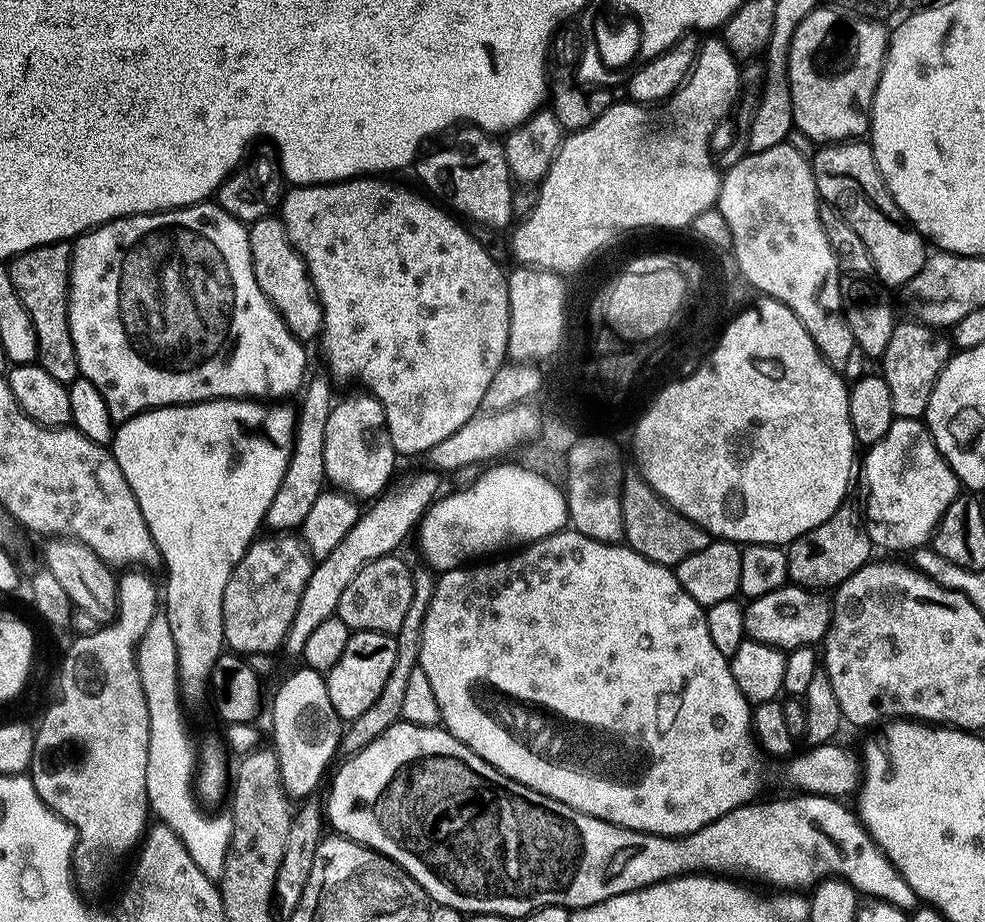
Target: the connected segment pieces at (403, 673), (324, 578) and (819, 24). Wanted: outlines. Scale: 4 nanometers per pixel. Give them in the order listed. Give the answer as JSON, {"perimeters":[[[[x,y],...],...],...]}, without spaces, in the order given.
{"perimeters":[[[[423,571],[415,573],[414,602],[410,602],[410,614],[406,614],[406,623],[395,637],[398,645],[398,662],[394,662],[394,674],[390,674],[390,682],[386,682],[386,690],[382,690],[382,698],[378,698],[376,705],[370,710],[366,710],[366,714],[362,714],[358,719],[347,725],[342,745],[342,752],[345,757],[358,755],[362,750],[366,750],[366,746],[378,742],[378,738],[382,738],[382,734],[386,734],[386,730],[390,730],[395,724],[401,723],[402,705],[406,702],[406,685],[410,682],[410,674],[414,674],[414,670],[420,667],[422,630],[438,583],[437,577],[431,571]]],[[[425,471],[410,477],[397,492],[391,491],[388,495],[377,499],[369,507],[373,508],[369,512],[367,509],[361,515],[358,526],[354,526],[354,530],[346,534],[338,550],[334,550],[330,558],[319,561],[313,567],[312,577],[306,586],[306,594],[302,594],[302,606],[298,606],[298,618],[294,618],[294,626],[283,646],[285,653],[289,652],[296,658],[303,657],[306,642],[310,642],[314,630],[318,630],[322,622],[330,622],[339,613],[342,594],[346,594],[350,582],[354,582],[354,578],[358,578],[360,571],[370,566],[370,562],[378,562],[387,556],[397,555],[401,551],[399,548],[407,542],[408,535],[411,532],[413,535],[419,529],[429,508],[441,495],[439,480],[441,477],[435,471]]],[[[821,6],[814,10],[814,14],[810,14],[810,18],[806,18],[806,22],[802,22],[802,26],[798,26],[798,34],[794,34],[794,46],[790,50],[790,98],[794,102],[794,122],[796,123],[795,131],[806,134],[807,138],[813,140],[817,146],[827,146],[830,144],[845,144],[848,140],[858,140],[869,135],[871,126],[872,126],[872,107],[876,101],[876,91],[880,85],[880,79],[884,73],[884,63],[888,57],[888,42],[890,39],[889,29],[884,29],[885,25],[879,20],[868,20],[865,16],[857,16],[850,12],[845,12],[843,10],[837,10],[831,6]]]]}

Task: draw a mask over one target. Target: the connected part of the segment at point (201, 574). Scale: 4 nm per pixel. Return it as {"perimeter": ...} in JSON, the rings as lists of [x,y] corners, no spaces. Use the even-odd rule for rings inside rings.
{"perimeter":[[[210,400],[187,406],[173,406],[171,408],[154,408],[151,412],[143,412],[133,420],[123,421],[114,432],[114,455],[118,466],[122,466],[122,474],[126,474],[126,482],[134,490],[138,498],[138,506],[150,526],[150,534],[160,551],[163,567],[168,567],[168,592],[166,588],[166,611],[170,618],[170,630],[174,630],[174,646],[178,646],[180,659],[180,691],[183,699],[189,705],[207,701],[210,696],[210,681],[214,666],[219,662],[225,651],[224,643],[224,595],[226,586],[242,558],[257,539],[256,531],[265,527],[268,511],[284,484],[286,470],[290,466],[292,448],[296,445],[296,421],[298,412],[295,407],[269,406],[264,402],[254,400]]]}

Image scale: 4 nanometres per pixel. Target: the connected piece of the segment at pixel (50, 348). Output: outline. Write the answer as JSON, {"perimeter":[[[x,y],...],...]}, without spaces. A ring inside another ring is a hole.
{"perimeter":[[[47,244],[24,252],[11,261],[8,273],[22,298],[22,306],[38,330],[39,365],[58,382],[72,386],[81,379],[78,366],[78,350],[74,350],[74,334],[70,334],[70,290],[72,289],[72,250],[73,245]]]}

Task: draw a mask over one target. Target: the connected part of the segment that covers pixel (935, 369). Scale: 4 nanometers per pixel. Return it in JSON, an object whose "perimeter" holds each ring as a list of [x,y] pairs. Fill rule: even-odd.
{"perimeter":[[[927,326],[916,328],[897,327],[890,346],[883,349],[886,386],[890,386],[890,395],[894,401],[894,414],[898,420],[923,421],[930,410],[930,398],[938,386],[944,367],[952,361],[954,345],[943,331]]]}

